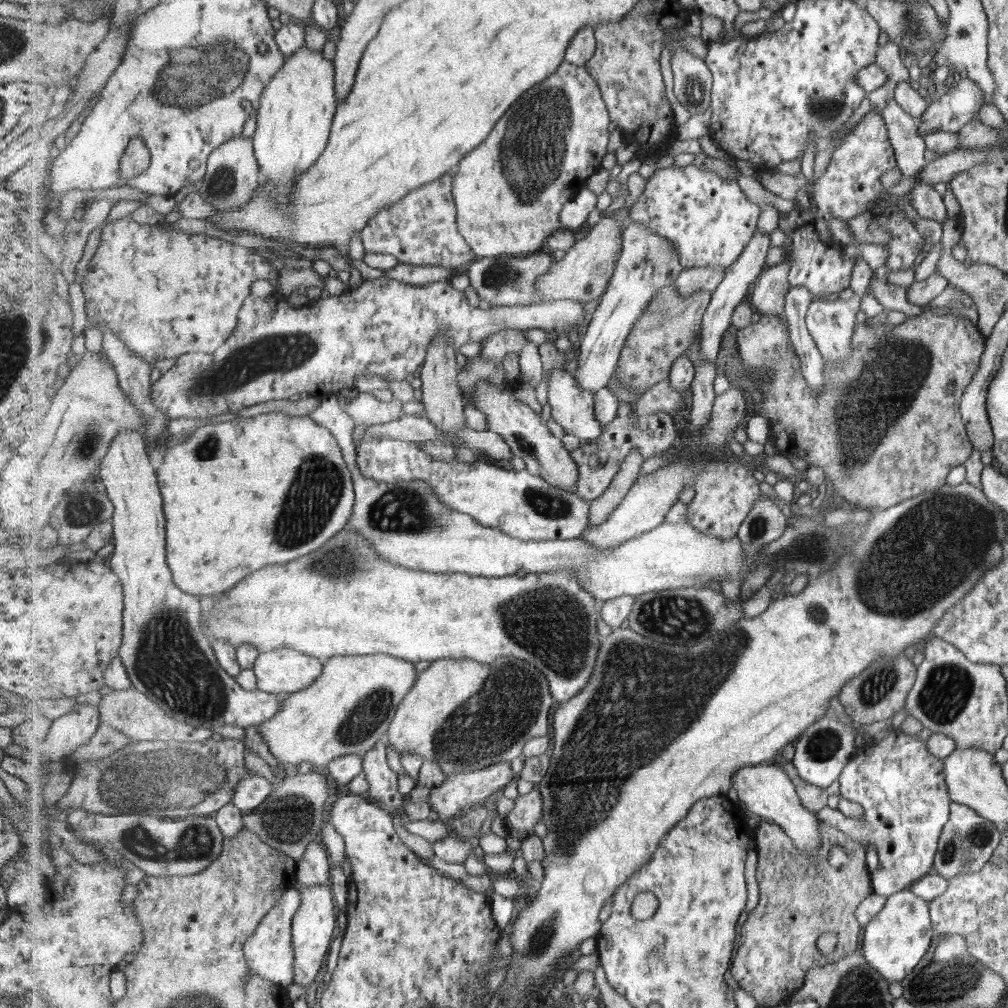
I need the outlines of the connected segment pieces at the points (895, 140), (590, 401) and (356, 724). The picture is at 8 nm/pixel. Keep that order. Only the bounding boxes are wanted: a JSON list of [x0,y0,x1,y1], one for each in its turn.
[[880,98,928,177],[547,365,604,444],[258,653,419,772]]

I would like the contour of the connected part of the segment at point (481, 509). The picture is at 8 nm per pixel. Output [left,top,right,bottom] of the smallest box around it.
[357,436,591,541]

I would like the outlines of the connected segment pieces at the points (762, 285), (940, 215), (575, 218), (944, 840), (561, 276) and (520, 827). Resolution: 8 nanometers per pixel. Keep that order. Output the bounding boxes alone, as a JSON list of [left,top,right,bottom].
[[749,261,792,329],[908,180,945,223],[561,188,599,232],[933,803,1000,879],[536,214,623,304],[505,787,545,838]]

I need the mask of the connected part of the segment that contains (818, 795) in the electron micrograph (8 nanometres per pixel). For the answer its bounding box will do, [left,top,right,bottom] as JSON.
[772,754,829,813]

